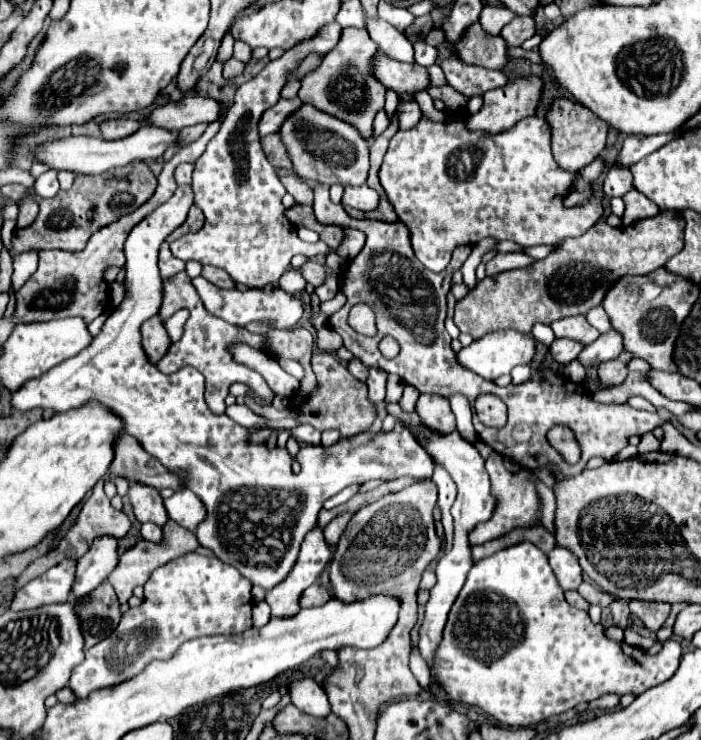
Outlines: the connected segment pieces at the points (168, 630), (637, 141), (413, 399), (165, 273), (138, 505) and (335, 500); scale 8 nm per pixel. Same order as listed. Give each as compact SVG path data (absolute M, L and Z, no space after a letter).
M185 554L161 568L157 568L151 578L147 580L145 588L145 600L137 608L129 608L119 626L113 630L109 638L95 644L85 652L85 660L73 668L73 674L69 678L69 688L77 698L87 698L97 688L113 686L123 680L133 678L135 674L143 672L145 666L151 660L167 660L173 656L173 652L187 640L201 638L201 636L213 636L213 634L239 634L253 626L251 622L251 610L253 610L253 596L251 596L251 582L247 578L241 578L233 566L219 562L215 556L199 556L199 554Z
M677 132L673 134L659 134L659 136L645 136L645 138L637 138L637 136L627 136L621 152L617 154L617 162L625 168L629 168L631 164L639 162L641 158L645 158L647 154L655 152L657 148L661 148L663 144L671 142L677 136Z
M405 386L405 392L403 392L403 398L401 398L401 408L403 410L407 410L407 412L413 412L415 410L415 404L417 404L417 398L419 398L419 390L417 388L413 388L413 386Z
M163 242L163 244L161 244L161 250L159 250L159 270L161 270L161 276L163 276L163 278L175 276L177 272L185 270L185 262L177 260L177 258L169 252L169 242Z
M131 484L129 500L133 504L135 518L141 524L153 522L157 526L165 526L165 522L169 520L165 508L163 508L163 498L159 496L157 490L153 490L149 486L141 486L141 484Z
M349 486L349 488L341 490L339 494L335 494L333 498L329 498L329 500L325 502L325 508L327 508L327 510L331 510L331 508L335 508L335 506L345 504L351 496L355 496L355 494L357 494L357 490L359 490L359 486Z

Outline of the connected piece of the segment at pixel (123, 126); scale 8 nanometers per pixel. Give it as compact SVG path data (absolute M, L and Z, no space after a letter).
M117 118L117 120L107 120L101 124L101 132L105 140L121 140L127 138L129 134L135 134L139 130L139 122L131 118Z

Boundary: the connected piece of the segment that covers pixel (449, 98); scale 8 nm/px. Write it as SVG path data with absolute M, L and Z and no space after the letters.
M445 84L445 86L431 86L429 88L429 94L431 94L431 98L439 98L439 100L443 100L445 102L445 106L447 106L447 110L461 110L461 108L465 108L467 106L467 98L463 96L463 94L459 94L457 90L453 90L449 84Z

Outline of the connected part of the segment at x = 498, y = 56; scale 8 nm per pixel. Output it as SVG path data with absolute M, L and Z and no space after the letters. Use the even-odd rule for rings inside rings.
M473 24L473 28L467 30L467 36L457 44L457 50L465 62L485 68L503 70L511 62L507 42L501 36L487 34L481 24Z

